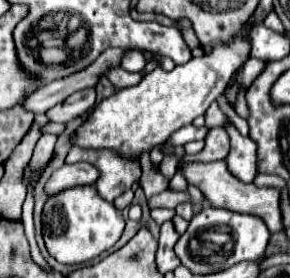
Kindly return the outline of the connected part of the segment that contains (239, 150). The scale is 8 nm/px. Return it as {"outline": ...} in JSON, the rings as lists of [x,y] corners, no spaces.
{"outline":[[[232,123],[224,125],[230,135],[230,153],[226,155],[226,165],[232,175],[244,183],[252,183],[256,175],[256,143],[250,137],[242,137]]]}

